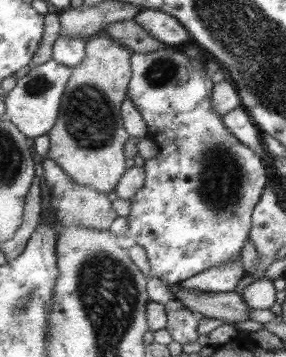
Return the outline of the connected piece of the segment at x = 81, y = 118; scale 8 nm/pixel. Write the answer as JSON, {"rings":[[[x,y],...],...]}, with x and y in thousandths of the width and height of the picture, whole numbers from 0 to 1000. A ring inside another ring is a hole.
{"rings":[[[339,95],[311,104],[297,118],[297,148],[287,174],[245,193],[245,218],[224,244],[224,263],[210,277],[210,300],[203,331],[182,361],[161,378],[171,387],[171,420],[157,440],[196,454],[206,471],[248,499],[252,510],[276,513],[287,521],[315,521],[322,532],[346,541],[385,541],[406,527],[430,496],[441,473],[441,445],[434,445],[430,406],[448,392],[451,378],[427,361],[427,339],[420,339],[420,283],[434,277],[441,261],[441,238],[455,235],[455,182],[448,176],[455,148],[427,137],[420,126],[406,126],[399,112],[371,109],[371,98]],[[273,244],[315,244],[329,255],[343,255],[350,266],[322,266],[343,277],[301,277],[294,266],[273,266]]]}

